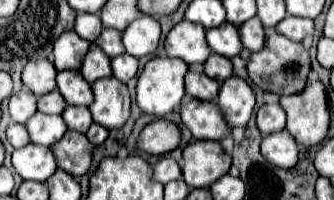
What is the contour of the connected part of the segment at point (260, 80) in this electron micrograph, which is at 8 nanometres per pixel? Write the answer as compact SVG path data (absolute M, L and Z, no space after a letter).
M271 32L265 40L265 46L259 52L251 54L251 58L247 62L247 74L249 74L251 82L255 86L275 92L279 96L289 96L289 94L301 92L305 88L309 70L311 70L309 50L301 42L293 42L285 36L281 36L279 32Z

